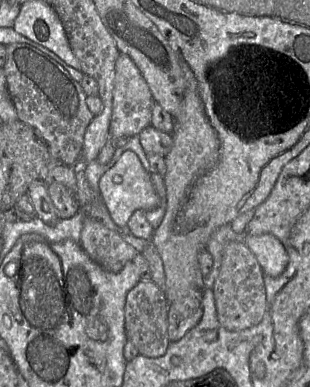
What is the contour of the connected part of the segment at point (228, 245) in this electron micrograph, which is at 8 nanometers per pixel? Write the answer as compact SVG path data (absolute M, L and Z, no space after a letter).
M230 224L217 228L208 239L205 249L211 254L214 268L219 268L213 285L217 317L230 331L241 331L257 325L268 310L263 271L244 242L244 234L235 232Z

